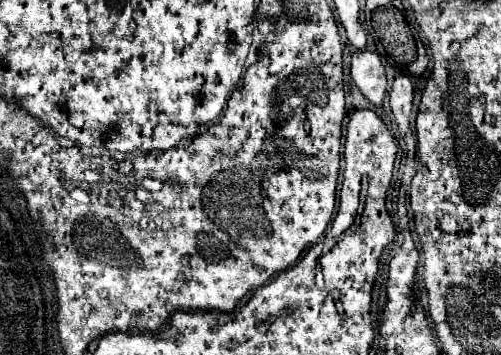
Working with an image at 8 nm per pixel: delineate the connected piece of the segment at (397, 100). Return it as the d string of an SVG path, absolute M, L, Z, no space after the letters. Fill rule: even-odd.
M397 74L389 92L389 106L397 120L397 126L401 132L409 130L409 124L415 129L416 115L419 110L421 91L415 90L413 101L413 82L409 74ZM411 106L415 117L411 118Z

